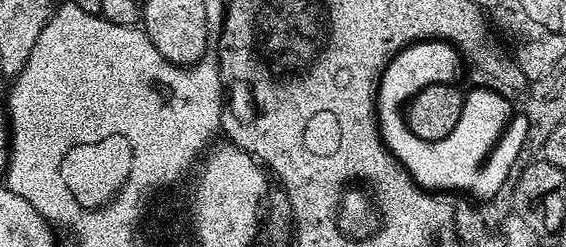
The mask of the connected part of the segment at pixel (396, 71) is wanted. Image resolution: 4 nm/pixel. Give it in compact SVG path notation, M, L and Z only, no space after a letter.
M439 42L438 44L414 44L411 48L402 48L398 53L393 52L388 54L388 66L386 66L386 72L380 80L380 102L378 103L378 121L380 124L380 133L384 139L384 145L391 150L392 155L401 162L401 164L407 168L408 173L412 175L412 179L416 181L419 186L423 186L433 192L446 192L458 188L458 164L454 168L454 162L452 162L452 148L458 148L458 146L452 146L452 138L448 136L446 140L438 142L436 146L430 144L430 142L422 142L422 132L424 130L430 130L430 126L418 126L418 124L424 124L420 120L408 120L408 114L410 112L402 112L400 106L402 102L414 94L420 86L424 84L430 84L434 80L444 80L450 72L464 72L466 64L470 64L467 61L467 55L458 52L458 44L446 44L446 42Z

